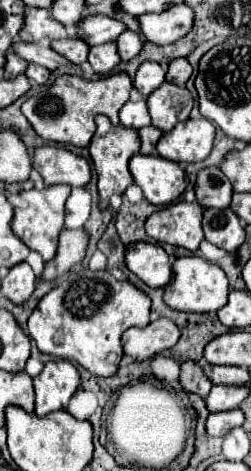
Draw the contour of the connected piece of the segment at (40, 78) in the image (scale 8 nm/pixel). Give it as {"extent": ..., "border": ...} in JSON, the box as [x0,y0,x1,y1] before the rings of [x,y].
{"extent":[24,64,50,86],"border":[[[28,64],[28,68],[26,68],[24,74],[26,74],[32,82],[36,82],[36,84],[40,84],[40,86],[48,84],[48,78],[50,78],[50,70],[48,70],[48,68],[42,68],[42,66],[38,66],[38,64]]]}

